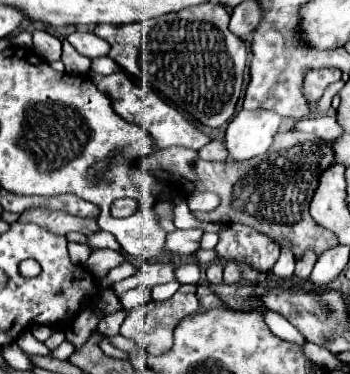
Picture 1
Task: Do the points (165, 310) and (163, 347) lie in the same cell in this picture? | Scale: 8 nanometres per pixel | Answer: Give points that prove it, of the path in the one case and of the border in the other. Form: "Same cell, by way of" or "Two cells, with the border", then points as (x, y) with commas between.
Same cell, by way of (159, 328)

